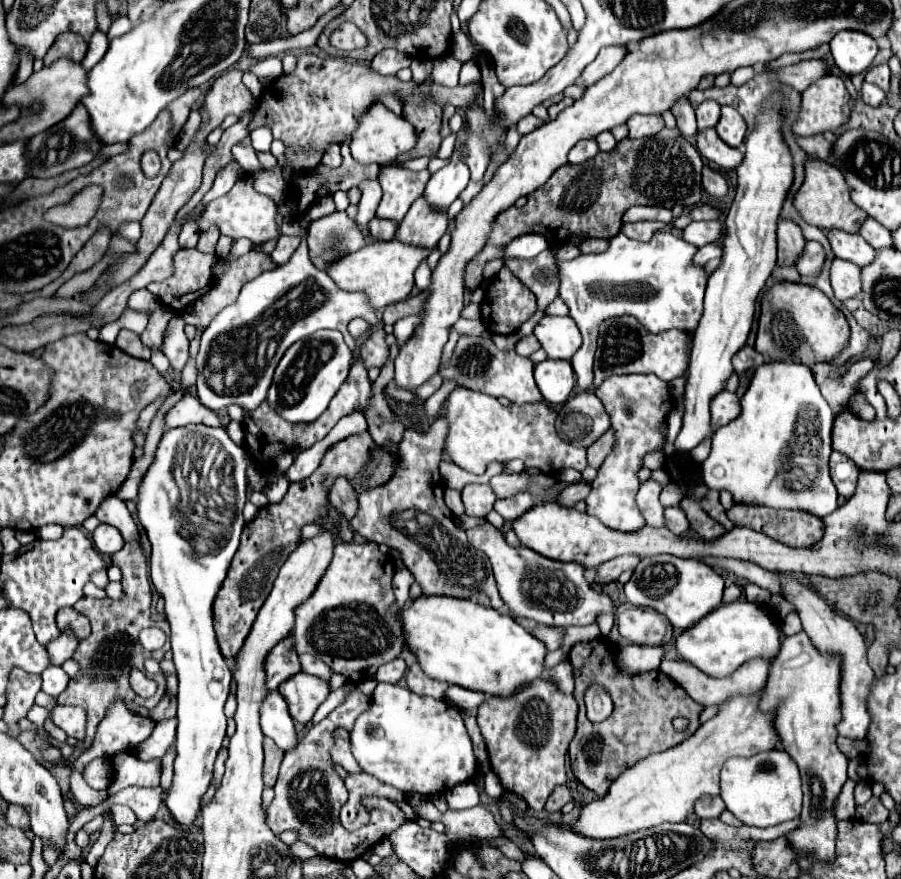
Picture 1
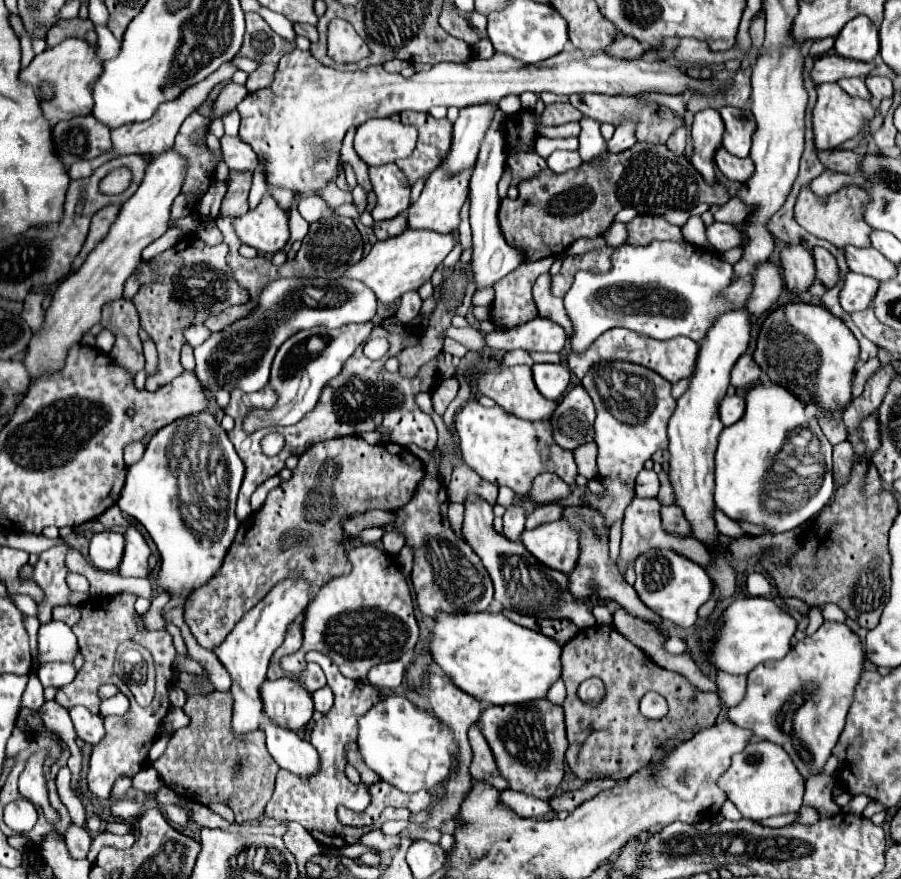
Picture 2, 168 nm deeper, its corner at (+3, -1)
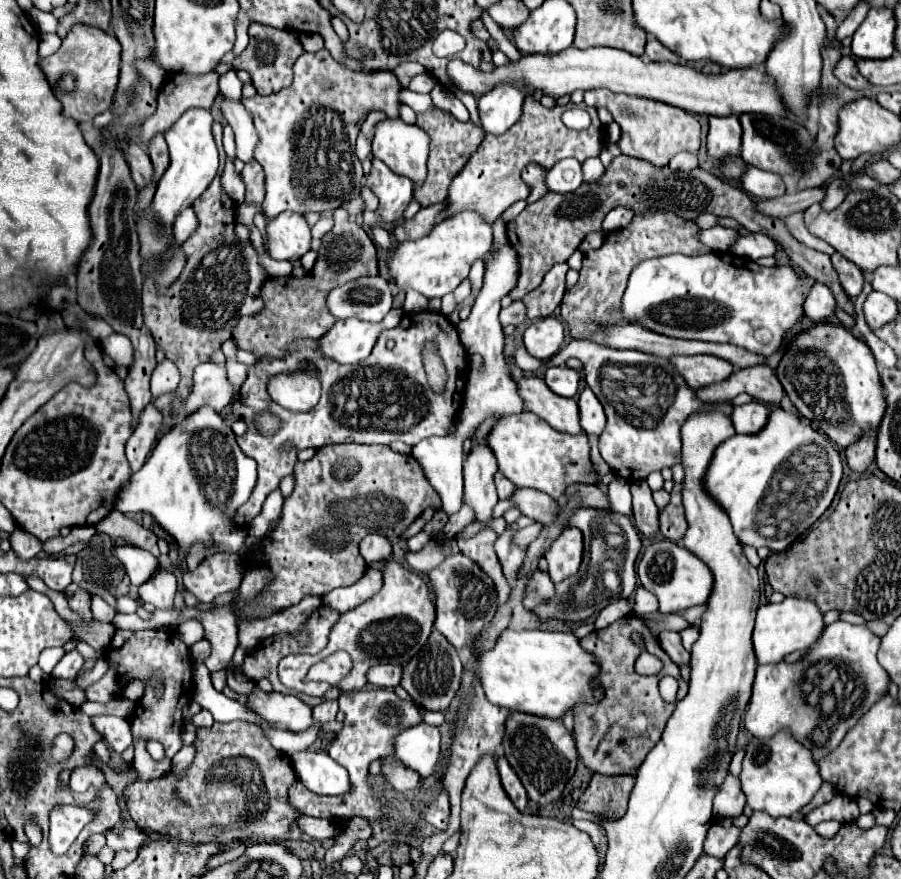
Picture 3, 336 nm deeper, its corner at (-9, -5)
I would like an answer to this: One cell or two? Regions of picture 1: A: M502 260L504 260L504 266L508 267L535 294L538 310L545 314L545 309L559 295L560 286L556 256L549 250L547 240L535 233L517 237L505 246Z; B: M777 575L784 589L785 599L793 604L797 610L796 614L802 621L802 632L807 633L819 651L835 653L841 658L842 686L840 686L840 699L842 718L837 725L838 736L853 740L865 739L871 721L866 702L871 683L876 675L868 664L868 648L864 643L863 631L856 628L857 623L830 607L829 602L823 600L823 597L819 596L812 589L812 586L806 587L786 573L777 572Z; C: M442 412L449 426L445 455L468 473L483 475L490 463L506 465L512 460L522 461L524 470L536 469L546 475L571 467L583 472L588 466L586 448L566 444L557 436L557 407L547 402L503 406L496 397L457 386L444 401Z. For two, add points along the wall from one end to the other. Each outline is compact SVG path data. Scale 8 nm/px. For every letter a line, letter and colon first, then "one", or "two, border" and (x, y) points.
A: two, border (548, 249), (539, 252), (533, 258), (504, 260)
B: one
C: one

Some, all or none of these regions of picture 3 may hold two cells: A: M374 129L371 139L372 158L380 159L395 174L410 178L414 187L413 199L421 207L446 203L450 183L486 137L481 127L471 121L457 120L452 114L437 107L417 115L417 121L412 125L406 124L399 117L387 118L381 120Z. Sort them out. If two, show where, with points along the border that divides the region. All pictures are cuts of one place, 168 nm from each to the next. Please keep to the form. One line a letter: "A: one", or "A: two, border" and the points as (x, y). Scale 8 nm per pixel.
A: two, border (415, 124), (430, 140), (426, 159), (426, 177), (420, 186), (414, 188)

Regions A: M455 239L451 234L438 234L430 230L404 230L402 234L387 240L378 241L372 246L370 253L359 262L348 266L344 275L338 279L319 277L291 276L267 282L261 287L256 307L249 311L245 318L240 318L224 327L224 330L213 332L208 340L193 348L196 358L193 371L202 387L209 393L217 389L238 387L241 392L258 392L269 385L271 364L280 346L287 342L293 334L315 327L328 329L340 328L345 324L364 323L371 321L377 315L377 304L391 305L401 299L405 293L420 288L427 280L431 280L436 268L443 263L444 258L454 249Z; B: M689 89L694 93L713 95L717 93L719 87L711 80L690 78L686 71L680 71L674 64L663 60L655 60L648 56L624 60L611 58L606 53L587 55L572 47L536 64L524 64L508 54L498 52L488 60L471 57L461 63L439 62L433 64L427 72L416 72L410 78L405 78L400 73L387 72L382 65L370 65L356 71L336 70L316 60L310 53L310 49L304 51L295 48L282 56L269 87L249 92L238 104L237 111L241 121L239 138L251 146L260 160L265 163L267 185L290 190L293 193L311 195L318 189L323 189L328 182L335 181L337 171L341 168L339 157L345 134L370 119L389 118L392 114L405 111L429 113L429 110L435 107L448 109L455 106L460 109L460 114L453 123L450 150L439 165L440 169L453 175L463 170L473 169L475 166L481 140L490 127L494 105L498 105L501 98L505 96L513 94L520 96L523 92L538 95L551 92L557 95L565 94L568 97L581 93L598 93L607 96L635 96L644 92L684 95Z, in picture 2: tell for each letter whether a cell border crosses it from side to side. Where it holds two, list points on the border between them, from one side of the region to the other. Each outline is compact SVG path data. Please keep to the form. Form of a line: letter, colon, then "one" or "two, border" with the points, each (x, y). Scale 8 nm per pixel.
A: two, border (343, 277), (361, 281), (375, 296), (377, 303)
B: two, border (495, 104), (493, 102), (484, 102), (468, 105), (460, 109)

